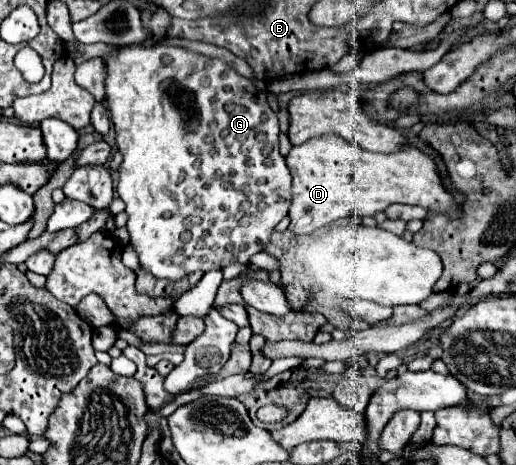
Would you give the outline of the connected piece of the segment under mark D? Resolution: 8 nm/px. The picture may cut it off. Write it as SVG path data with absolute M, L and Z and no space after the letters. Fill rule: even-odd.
M313 138L293 146L285 156L293 176L293 204L289 208L289 230L295 234L311 234L317 228L345 216L373 216L389 204L415 204L447 216L459 214L459 204L441 186L437 166L415 146L401 146L391 154L375 154L345 142L343 138Z

